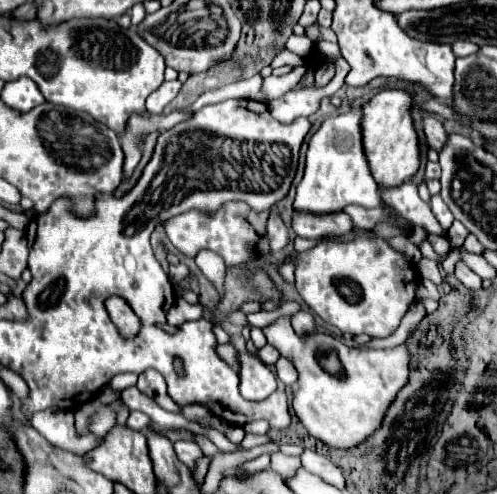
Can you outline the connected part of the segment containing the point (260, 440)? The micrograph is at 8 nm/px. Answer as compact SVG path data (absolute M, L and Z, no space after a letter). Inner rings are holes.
M246 434L244 439L241 441L240 446L243 450L249 450L253 447L266 444L270 442L271 439L265 435L254 435L254 434Z

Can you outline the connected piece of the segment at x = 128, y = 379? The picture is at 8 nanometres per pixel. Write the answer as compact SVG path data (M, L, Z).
M117 374L117 376L113 376L113 378L111 378L111 382L109 382L109 384L111 384L115 390L123 392L125 388L135 386L135 382L137 382L137 374Z

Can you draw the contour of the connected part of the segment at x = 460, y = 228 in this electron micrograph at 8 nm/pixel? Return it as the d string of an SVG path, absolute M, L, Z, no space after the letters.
M454 220L451 228L449 228L449 236L451 236L451 240L457 246L462 246L464 240L468 236L468 230L459 222L458 220Z

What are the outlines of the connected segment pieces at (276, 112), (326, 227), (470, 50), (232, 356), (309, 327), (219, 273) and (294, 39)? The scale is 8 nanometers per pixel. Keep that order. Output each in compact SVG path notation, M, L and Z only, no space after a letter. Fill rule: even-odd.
M343 58L335 60L335 68L337 74L325 88L305 88L297 92L287 92L281 98L269 102L269 112L283 124L289 124L299 116L315 114L319 110L319 100L323 96L333 96L343 86L343 80L349 72L349 66L347 62L343 62Z
M293 210L291 218L291 230L309 240L319 240L329 234L347 234L351 230L353 222L345 212L339 214L307 214L301 210Z
M463 40L453 42L453 54L455 56L469 56L469 54L475 54L477 50L479 50L479 46L473 42L463 42Z
M231 344L219 346L219 348L217 348L217 352L219 352L219 356L221 356L223 360L227 360L235 370L239 370L239 364L237 364L237 350L235 350Z
M299 310L297 314L291 316L291 326L299 336L307 336L313 332L313 316L309 312Z
M204 249L195 257L195 263L205 277L216 287L222 298L224 296L223 287L226 271L223 258L210 250Z
M291 35L286 42L286 48L303 58L311 57L314 52L312 41L305 35Z

